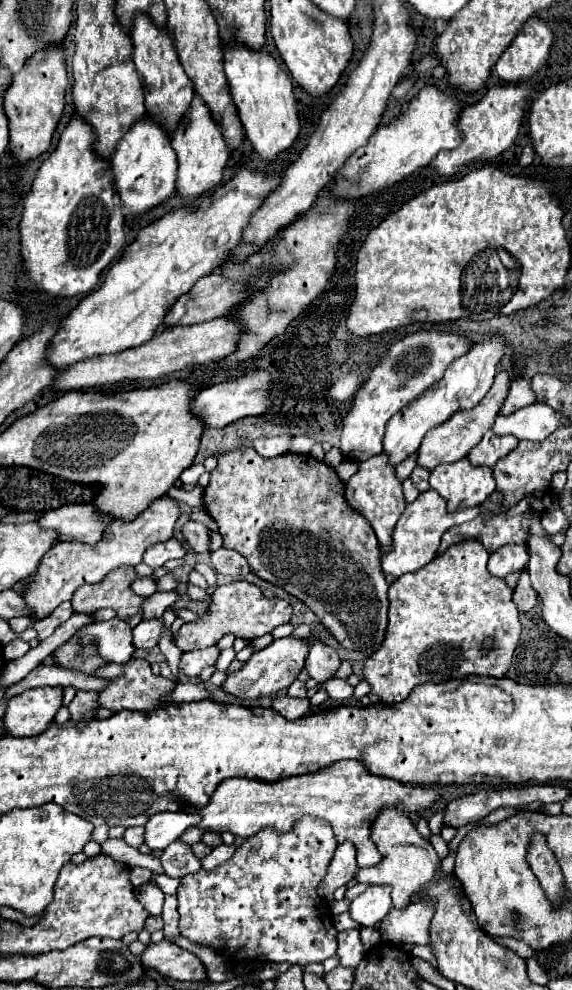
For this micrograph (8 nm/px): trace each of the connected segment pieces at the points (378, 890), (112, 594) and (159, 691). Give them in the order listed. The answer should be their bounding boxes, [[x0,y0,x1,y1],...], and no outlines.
[[351,886,393,926],[71,568,145,626],[99,660,175,712]]

